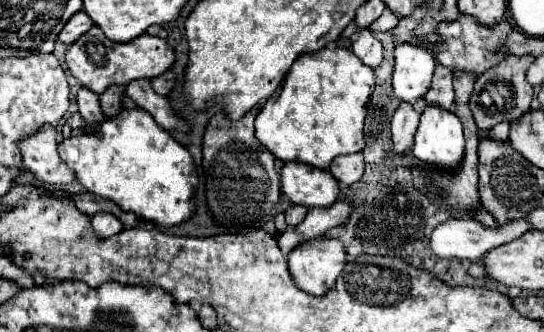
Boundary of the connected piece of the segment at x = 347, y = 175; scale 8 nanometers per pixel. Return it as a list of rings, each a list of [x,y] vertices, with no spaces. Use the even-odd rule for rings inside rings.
[[[352,153],[340,155],[330,163],[330,173],[342,183],[342,185],[352,185],[360,181],[364,175],[364,155],[362,153]]]

